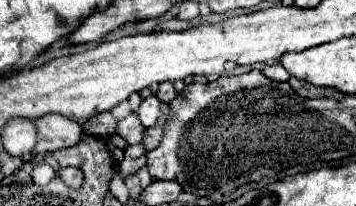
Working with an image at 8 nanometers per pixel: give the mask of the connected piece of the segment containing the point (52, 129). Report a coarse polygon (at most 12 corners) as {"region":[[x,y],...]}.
{"region":[[65,115],[33,119],[35,153],[67,149],[79,143],[83,127]]}

